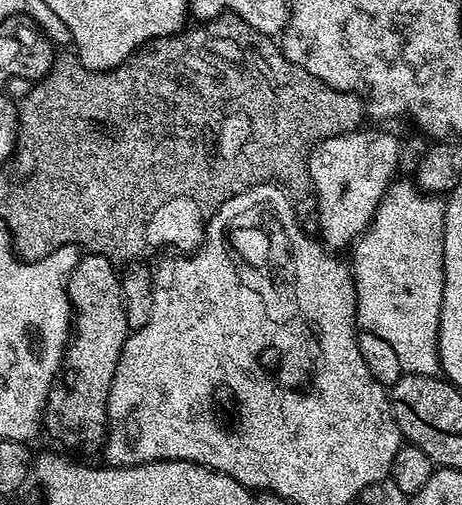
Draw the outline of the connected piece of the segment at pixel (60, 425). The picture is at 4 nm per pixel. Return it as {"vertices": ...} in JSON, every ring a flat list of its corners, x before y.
{"vertices":[[84,253,77,268,73,268,69,276,67,295,73,311,73,337,68,341,67,352,63,356,63,366,47,397,47,407,43,409,43,426,61,445,91,454,95,449,96,453,107,441,107,401,115,369,129,333,123,303,123,283,116,263,100,254]]}

